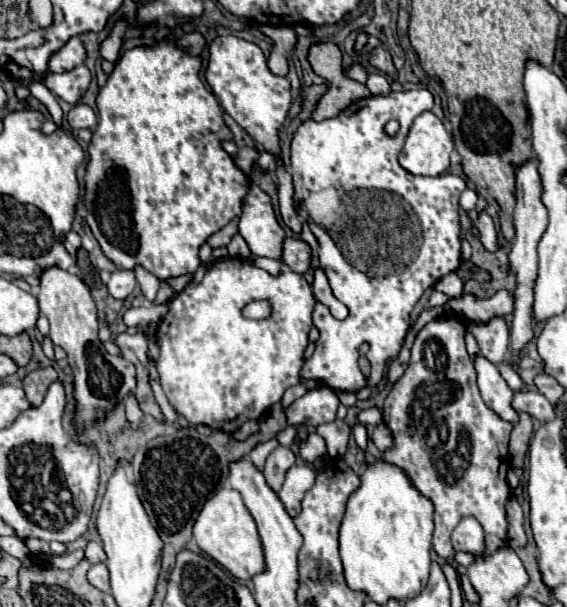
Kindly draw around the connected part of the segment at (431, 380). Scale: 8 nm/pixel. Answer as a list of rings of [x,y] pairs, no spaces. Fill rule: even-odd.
[[[440,316],[428,322],[414,340],[406,372],[396,380],[382,406],[384,424],[394,436],[392,448],[382,452],[382,460],[404,470],[412,486],[432,502],[432,548],[444,560],[452,560],[454,556],[450,534],[464,516],[474,516],[484,526],[488,554],[506,544],[506,502],[512,494],[502,462],[502,454],[506,454],[502,450],[508,446],[512,424],[496,418],[480,398],[476,370],[466,352],[466,328],[466,322],[458,316]],[[464,438],[468,446],[468,468],[454,486],[446,486],[436,474],[432,460],[456,452]]]

